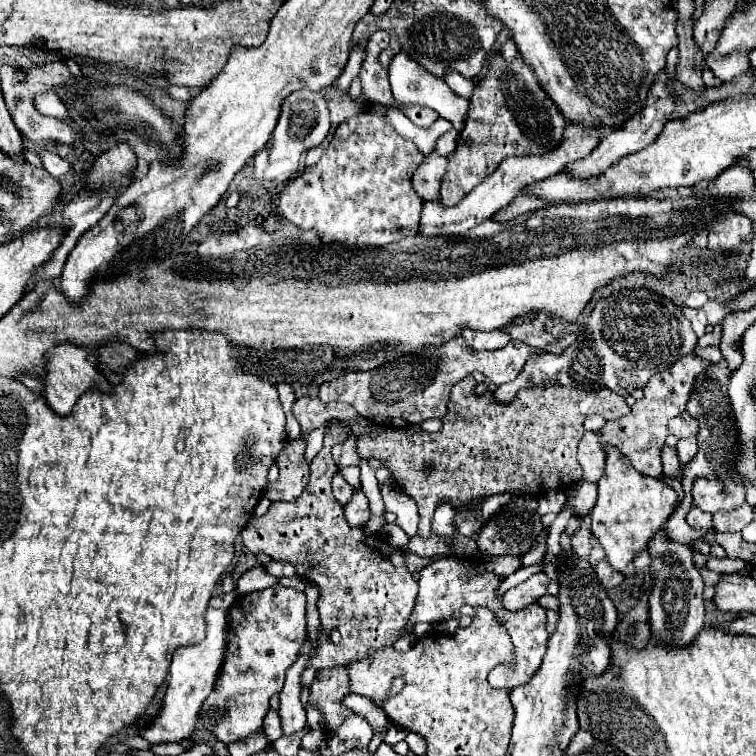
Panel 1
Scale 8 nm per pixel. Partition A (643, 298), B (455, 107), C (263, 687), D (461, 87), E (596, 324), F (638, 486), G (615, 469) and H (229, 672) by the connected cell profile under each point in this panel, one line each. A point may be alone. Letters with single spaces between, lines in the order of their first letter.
A E
B
C H
D
F G

